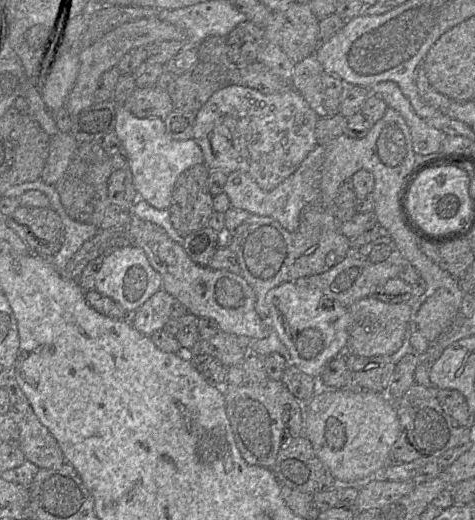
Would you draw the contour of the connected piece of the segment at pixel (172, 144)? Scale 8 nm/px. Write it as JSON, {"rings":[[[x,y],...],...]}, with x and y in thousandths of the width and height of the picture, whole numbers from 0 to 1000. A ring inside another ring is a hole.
{"rings":[[[244,200],[240,254],[269,296],[280,358],[293,383],[324,400],[354,402],[375,338],[398,321],[429,313],[425,288],[406,265],[366,269],[352,258],[343,229],[293,227],[259,200]]]}

